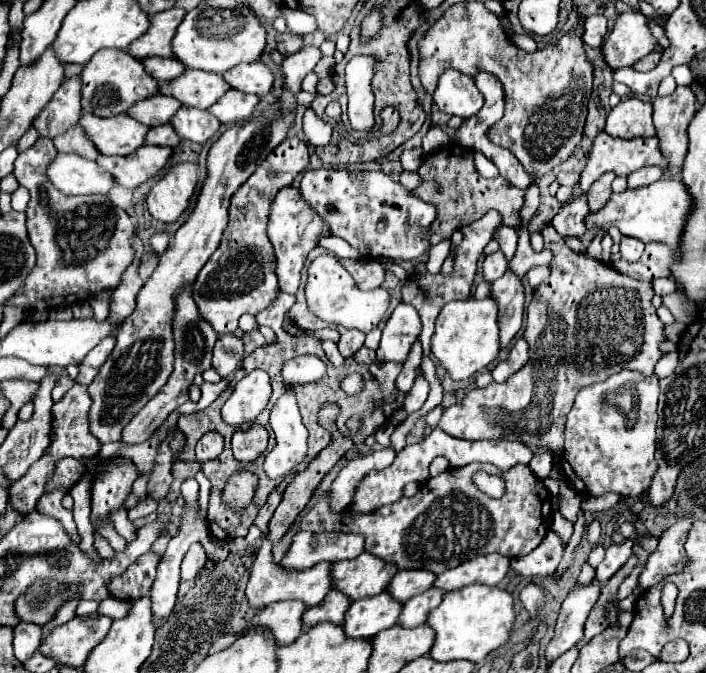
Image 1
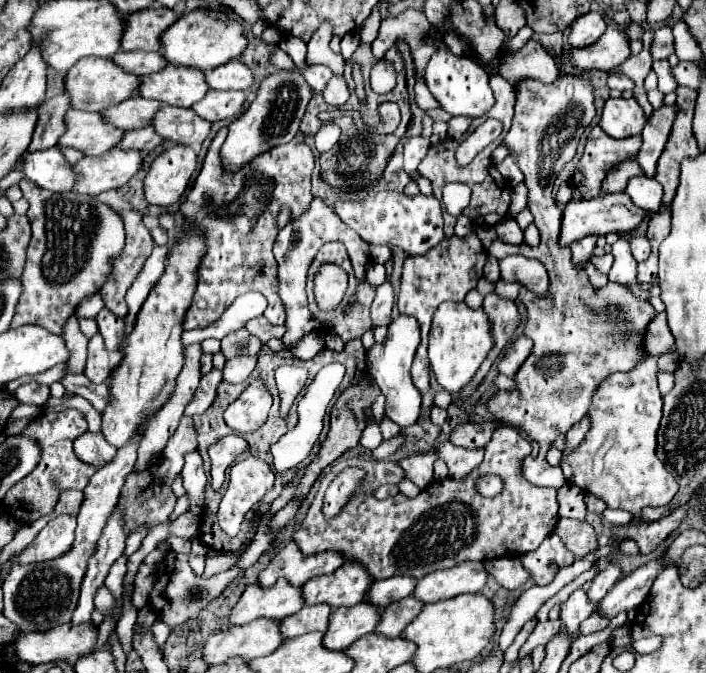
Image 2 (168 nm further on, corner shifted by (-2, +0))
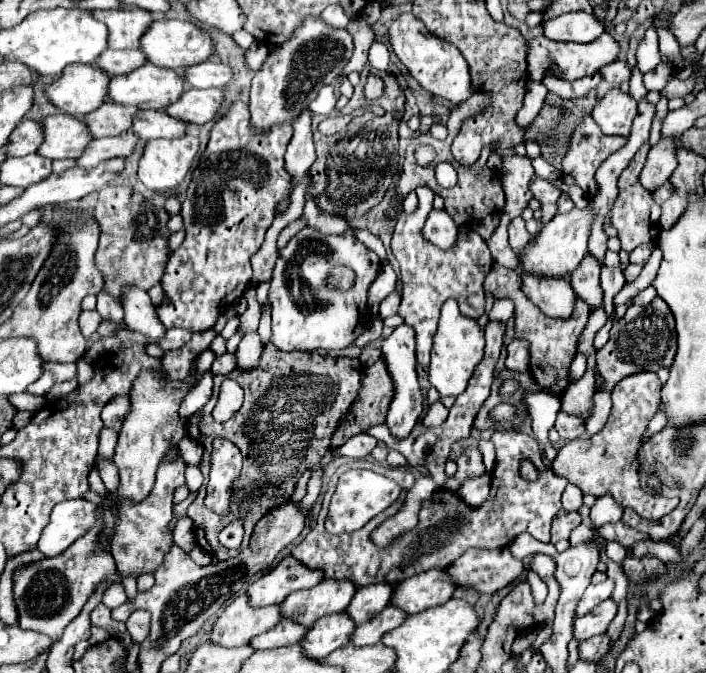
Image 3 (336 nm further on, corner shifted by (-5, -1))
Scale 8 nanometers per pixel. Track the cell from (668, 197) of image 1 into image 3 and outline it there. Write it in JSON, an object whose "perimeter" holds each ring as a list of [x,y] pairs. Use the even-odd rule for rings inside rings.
{"perimeter":[[[592,206],[586,208],[572,208],[566,214],[556,214],[524,248],[522,252],[522,270],[534,272],[538,276],[568,276],[578,266],[578,262],[584,258],[588,236],[592,222],[596,218],[596,210]]]}

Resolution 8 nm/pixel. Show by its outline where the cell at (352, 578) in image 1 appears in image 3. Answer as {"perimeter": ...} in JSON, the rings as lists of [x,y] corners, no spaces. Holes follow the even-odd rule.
{"perimeter":[[[322,580],[318,586],[290,594],[282,604],[284,618],[292,618],[302,626],[312,626],[318,618],[334,612],[344,612],[356,594],[352,582]]]}

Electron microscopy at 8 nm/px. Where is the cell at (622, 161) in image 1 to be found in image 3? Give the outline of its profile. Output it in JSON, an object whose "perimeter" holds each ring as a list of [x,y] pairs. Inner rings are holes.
{"perimeter":[[[586,118],[584,124],[574,132],[570,150],[562,160],[564,166],[562,180],[566,184],[578,184],[590,198],[596,196],[598,194],[598,184],[594,180],[596,168],[624,144],[626,138],[606,136],[592,118]]]}

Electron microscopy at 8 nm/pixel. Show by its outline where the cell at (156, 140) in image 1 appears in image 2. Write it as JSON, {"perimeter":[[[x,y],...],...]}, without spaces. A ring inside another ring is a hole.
{"perimeter":[[[143,127],[143,129],[127,131],[117,147],[119,149],[135,149],[135,151],[153,151],[157,145],[161,145],[161,141],[163,139],[155,133],[155,129]]]}

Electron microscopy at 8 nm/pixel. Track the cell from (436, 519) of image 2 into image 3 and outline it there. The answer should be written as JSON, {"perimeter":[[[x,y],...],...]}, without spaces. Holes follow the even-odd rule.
{"perimeter":[[[494,430],[490,440],[496,446],[496,466],[494,466],[490,496],[484,504],[468,506],[462,498],[458,498],[450,490],[434,492],[432,498],[422,502],[418,512],[418,524],[410,532],[404,532],[402,536],[398,536],[386,548],[378,548],[372,542],[370,534],[386,518],[392,518],[404,503],[394,502],[382,514],[372,518],[362,530],[350,532],[350,534],[330,534],[324,528],[324,516],[326,516],[326,506],[329,506],[336,488],[337,481],[333,478],[325,491],[324,506],[320,510],[316,526],[304,536],[300,544],[292,548],[292,556],[296,556],[308,568],[322,568],[324,578],[352,580],[356,586],[368,586],[376,582],[398,584],[414,574],[420,574],[432,568],[446,570],[468,548],[484,548],[484,550],[506,548],[522,532],[528,532],[540,542],[550,542],[550,524],[562,508],[560,496],[568,484],[566,478],[556,476],[551,466],[548,467],[543,462],[536,438],[522,434],[518,430]],[[522,458],[533,458],[534,465],[540,470],[536,482],[526,482],[520,478],[518,468]],[[456,516],[464,516],[464,526],[462,522],[456,520]]]}

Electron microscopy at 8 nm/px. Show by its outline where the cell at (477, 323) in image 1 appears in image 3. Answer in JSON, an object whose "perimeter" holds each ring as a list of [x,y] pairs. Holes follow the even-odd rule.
{"perimeter":[[[450,298],[442,306],[438,332],[434,336],[432,362],[428,368],[430,384],[440,392],[440,396],[458,396],[462,394],[462,390],[466,390],[466,382],[470,380],[470,374],[474,374],[482,358],[484,358],[484,328],[478,324],[478,320],[462,316],[458,304]]]}

